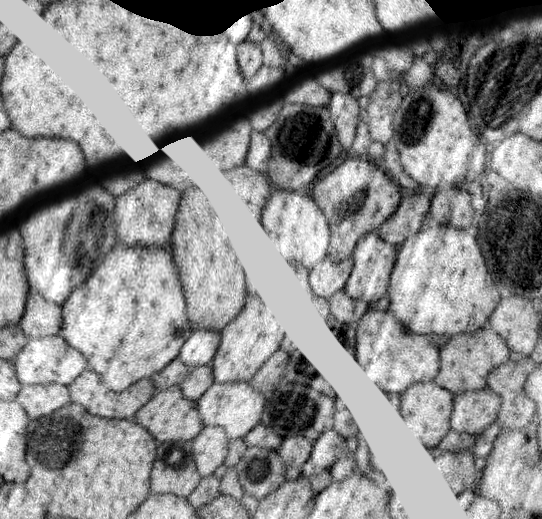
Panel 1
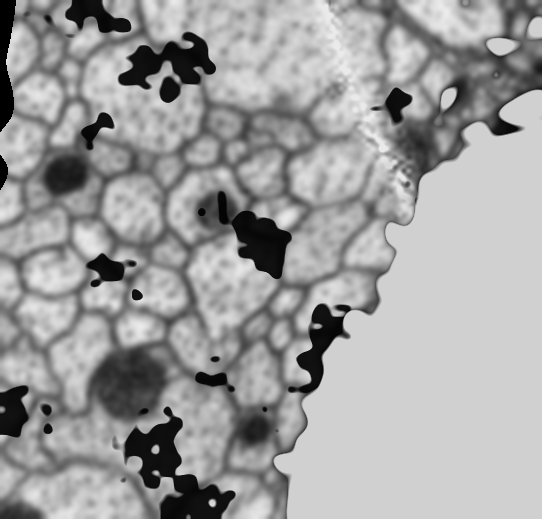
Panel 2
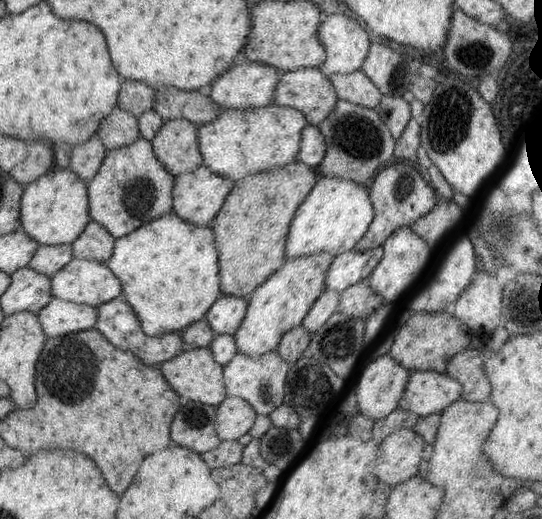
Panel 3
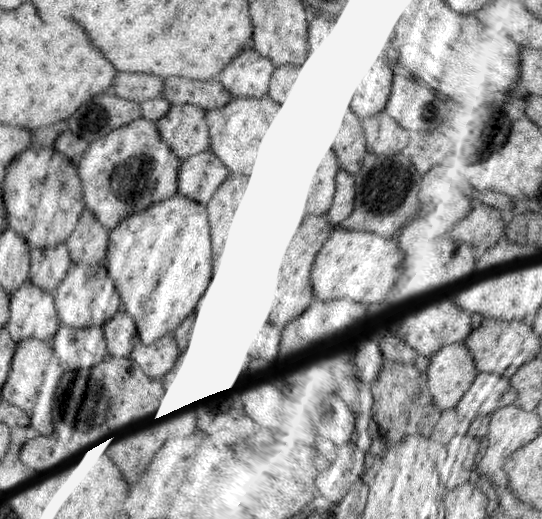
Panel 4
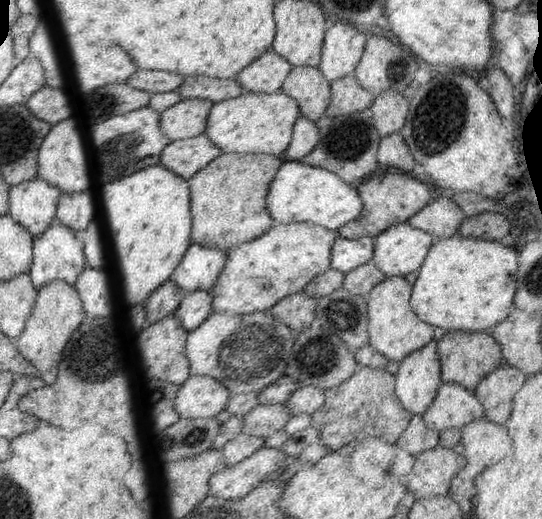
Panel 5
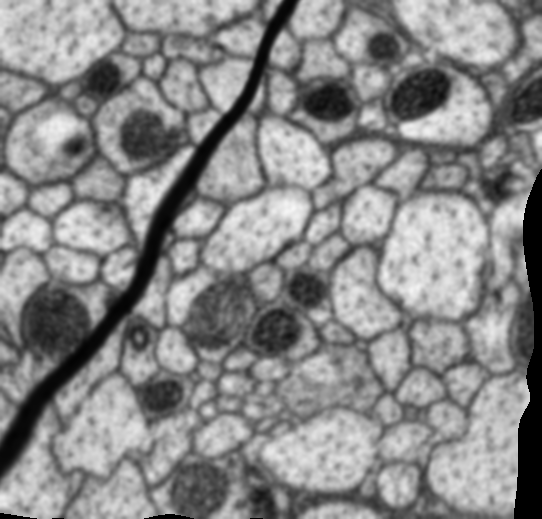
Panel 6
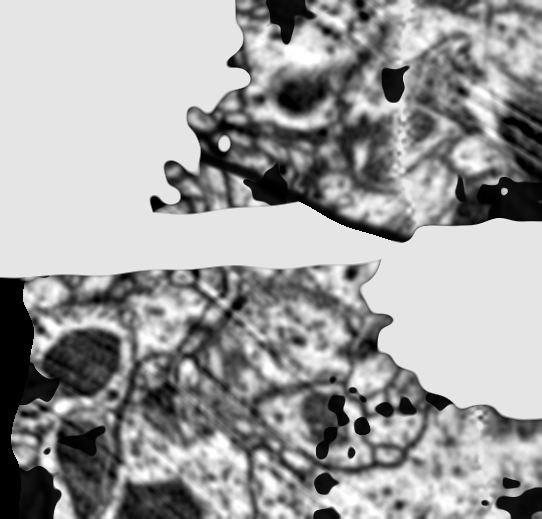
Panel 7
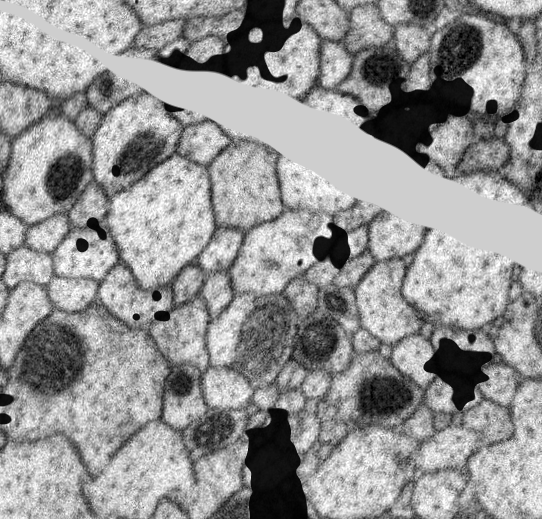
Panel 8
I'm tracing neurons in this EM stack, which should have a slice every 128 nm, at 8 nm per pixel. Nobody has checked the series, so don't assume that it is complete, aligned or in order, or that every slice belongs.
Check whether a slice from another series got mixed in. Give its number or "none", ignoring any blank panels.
7

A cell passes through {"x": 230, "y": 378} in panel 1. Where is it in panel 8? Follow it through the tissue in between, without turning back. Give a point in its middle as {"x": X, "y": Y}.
{"x": 283, "y": 250}

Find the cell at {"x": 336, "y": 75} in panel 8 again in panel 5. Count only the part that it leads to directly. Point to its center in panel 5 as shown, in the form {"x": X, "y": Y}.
{"x": 305, "y": 135}

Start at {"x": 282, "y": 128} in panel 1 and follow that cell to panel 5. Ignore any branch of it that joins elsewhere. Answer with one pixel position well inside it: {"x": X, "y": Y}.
{"x": 346, "y": 147}

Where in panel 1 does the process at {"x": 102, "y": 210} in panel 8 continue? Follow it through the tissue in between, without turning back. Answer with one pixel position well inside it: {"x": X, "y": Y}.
{"x": 41, "y": 319}

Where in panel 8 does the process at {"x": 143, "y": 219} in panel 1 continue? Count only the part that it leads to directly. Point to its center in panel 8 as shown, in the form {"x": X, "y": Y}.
{"x": 200, "y": 143}

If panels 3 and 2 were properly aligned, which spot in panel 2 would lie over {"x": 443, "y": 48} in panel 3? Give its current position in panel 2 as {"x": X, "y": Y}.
{"x": 518, "y": 62}

